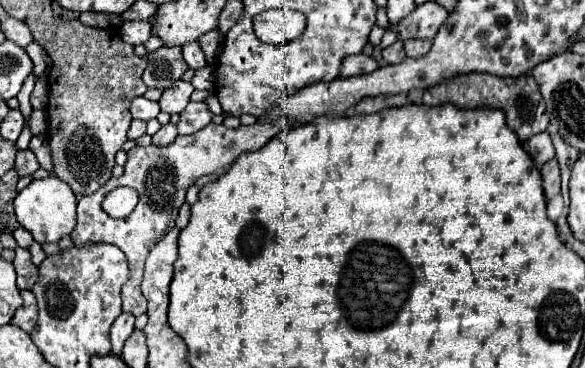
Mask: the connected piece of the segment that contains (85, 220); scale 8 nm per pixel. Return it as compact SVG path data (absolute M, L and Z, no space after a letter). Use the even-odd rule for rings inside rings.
M285 121L275 123L275 125L261 125L261 123L249 125L249 127L241 125L237 129L227 129L225 125L209 123L205 129L201 129L193 135L187 135L187 137L179 135L171 145L165 145L165 147L135 145L127 153L125 173L119 179L109 179L101 189L79 199L77 225L71 231L73 243L75 245L113 243L125 253L125 257L129 261L129 279L121 291L123 311L129 311L133 315L141 315L147 311L147 299L143 297L141 287L139 287L141 279L143 279L143 265L145 265L145 259L147 259L149 251L153 249L153 245L175 227L175 217L179 213L179 207L185 203L187 187L191 187L201 175L223 173L241 153L261 149L281 129L287 129ZM119 185L133 187L139 193L139 203L137 203L135 211L125 219L113 219L101 207L107 193Z

